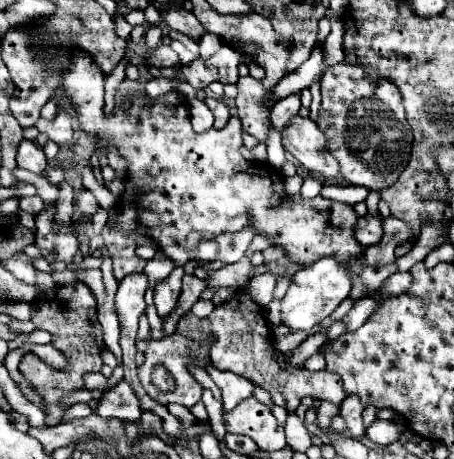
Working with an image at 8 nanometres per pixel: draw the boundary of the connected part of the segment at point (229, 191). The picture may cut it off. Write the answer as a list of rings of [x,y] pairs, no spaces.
[[[85,52],[75,54],[69,74],[65,74],[65,80],[61,86],[77,106],[81,128],[91,136],[99,136],[101,142],[113,140],[129,164],[127,166],[129,186],[123,196],[123,202],[119,202],[121,216],[117,222],[109,222],[101,232],[105,240],[105,248],[113,260],[113,274],[117,280],[123,280],[131,272],[143,270],[143,260],[135,254],[137,246],[131,240],[127,240],[123,232],[137,230],[139,234],[153,238],[167,258],[171,258],[177,266],[184,266],[189,260],[185,250],[189,232],[193,230],[211,232],[211,234],[237,232],[247,224],[247,212],[253,214],[255,228],[259,232],[267,232],[275,244],[285,246],[289,250],[291,260],[301,266],[309,266],[323,256],[335,256],[339,262],[347,262],[349,258],[355,258],[363,252],[361,244],[355,240],[355,234],[353,234],[355,222],[357,222],[357,214],[353,206],[325,200],[321,196],[313,200],[303,200],[301,196],[289,198],[283,190],[283,178],[279,172],[271,170],[271,166],[267,164],[249,162],[241,156],[239,148],[243,144],[239,142],[239,136],[243,136],[243,130],[237,116],[231,116],[223,130],[211,128],[203,134],[197,134],[193,132],[189,122],[187,102],[179,92],[169,92],[159,98],[135,94],[115,114],[103,116],[103,72],[93,64],[93,60]]]

